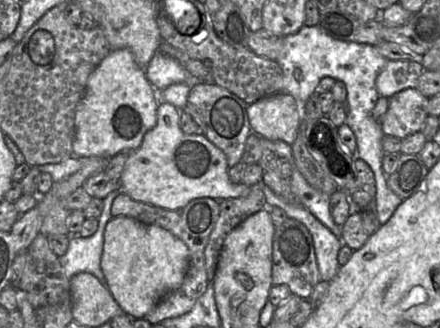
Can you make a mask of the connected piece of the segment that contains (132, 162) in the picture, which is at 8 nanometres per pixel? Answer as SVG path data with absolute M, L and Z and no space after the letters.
M165 101L159 102L156 125L144 135L139 146L129 153L120 177L123 192L136 201L167 210L181 209L196 198L210 197L221 201L243 196L247 185L233 183L229 179L227 157L223 151L211 143L204 134L183 133L179 126L179 114L182 109Z

